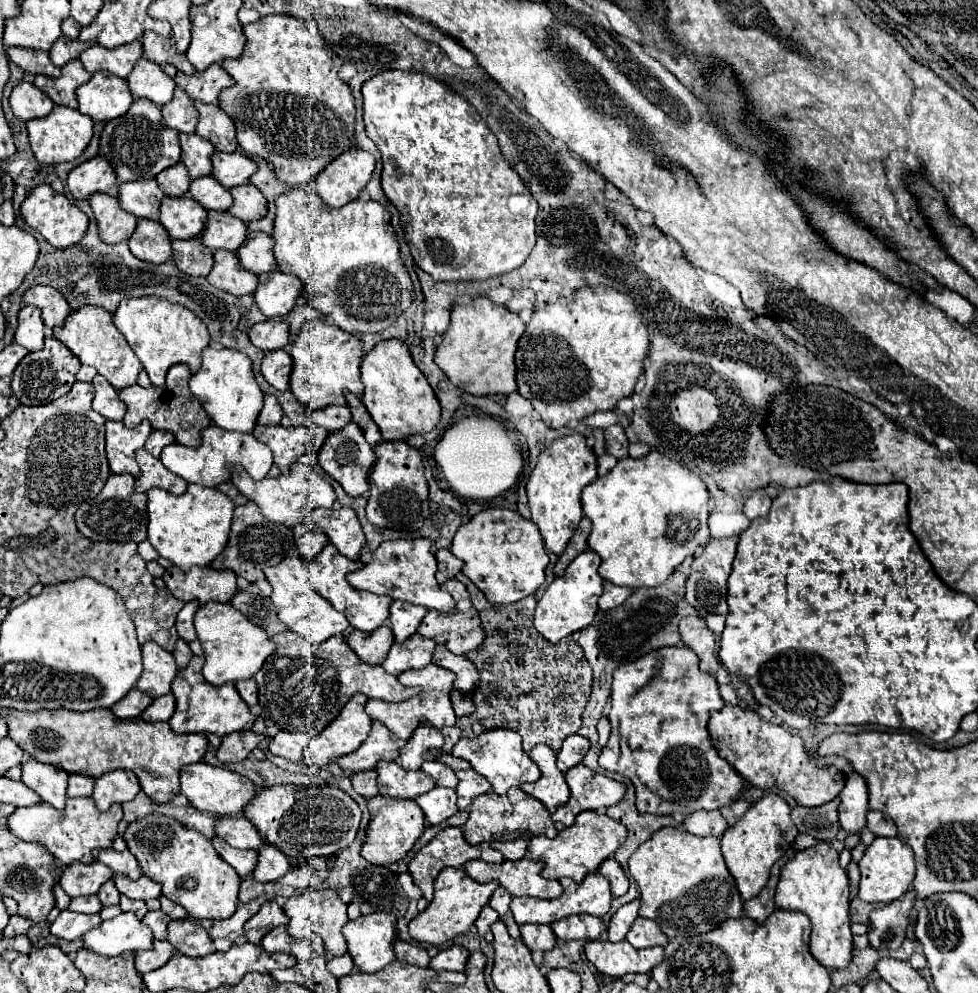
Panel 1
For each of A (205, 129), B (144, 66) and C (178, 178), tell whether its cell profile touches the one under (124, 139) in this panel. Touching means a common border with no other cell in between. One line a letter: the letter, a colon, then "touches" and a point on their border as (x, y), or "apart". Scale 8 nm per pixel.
A: apart
B: touches (149, 99)
C: touches (166, 168)

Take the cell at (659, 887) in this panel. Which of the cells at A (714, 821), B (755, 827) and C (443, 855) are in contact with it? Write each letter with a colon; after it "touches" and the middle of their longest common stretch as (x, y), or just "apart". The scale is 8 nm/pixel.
A: touches (697, 834)
B: touches (729, 872)
C: apart

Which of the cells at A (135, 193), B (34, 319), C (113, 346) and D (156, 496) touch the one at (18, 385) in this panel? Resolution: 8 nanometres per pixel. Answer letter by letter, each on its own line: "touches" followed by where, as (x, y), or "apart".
A: apart
B: touches (43, 343)
C: touches (66, 346)
D: apart

